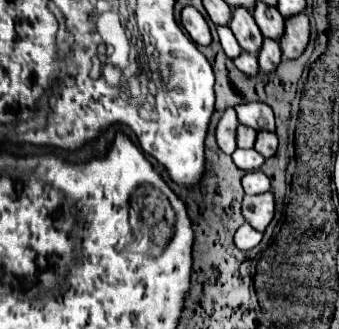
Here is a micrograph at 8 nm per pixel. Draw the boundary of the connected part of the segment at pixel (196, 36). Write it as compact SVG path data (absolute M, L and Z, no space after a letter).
M188 5L188 7L182 9L180 19L182 19L182 25L186 27L190 39L192 39L196 45L210 45L212 37L210 37L208 23L206 23L206 19L204 19L192 5Z

